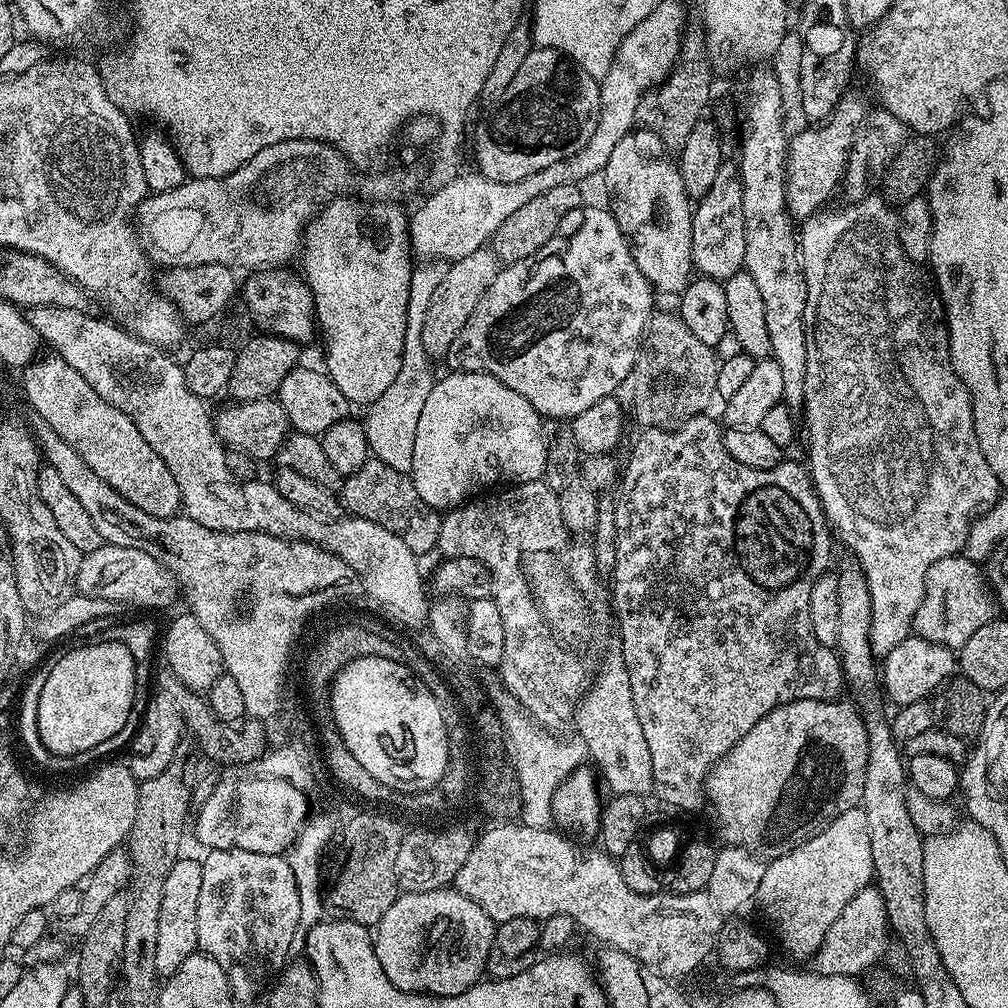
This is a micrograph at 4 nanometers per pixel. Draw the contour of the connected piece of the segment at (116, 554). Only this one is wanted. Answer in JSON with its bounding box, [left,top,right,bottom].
[75,543,178,608]

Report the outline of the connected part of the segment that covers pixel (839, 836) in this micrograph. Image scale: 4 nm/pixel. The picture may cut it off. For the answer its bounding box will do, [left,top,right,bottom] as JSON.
[755,806,873,961]

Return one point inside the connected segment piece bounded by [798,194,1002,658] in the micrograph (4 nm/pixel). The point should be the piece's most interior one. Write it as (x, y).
(892, 452)

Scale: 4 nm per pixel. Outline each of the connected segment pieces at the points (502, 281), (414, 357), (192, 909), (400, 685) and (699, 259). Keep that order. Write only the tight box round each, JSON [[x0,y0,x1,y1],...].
[[446,207,654,421],[364,264,443,474],[154,858,202,978],[330,656,448,792],[692,162,746,280]]

